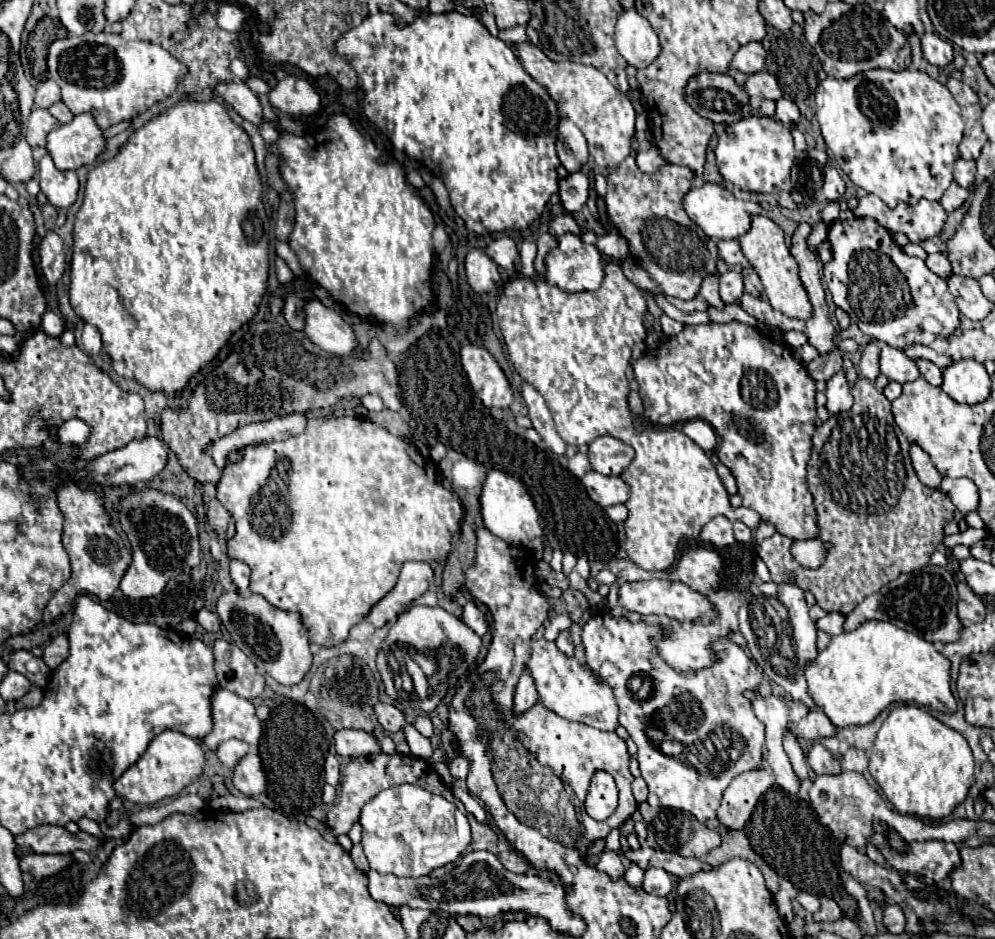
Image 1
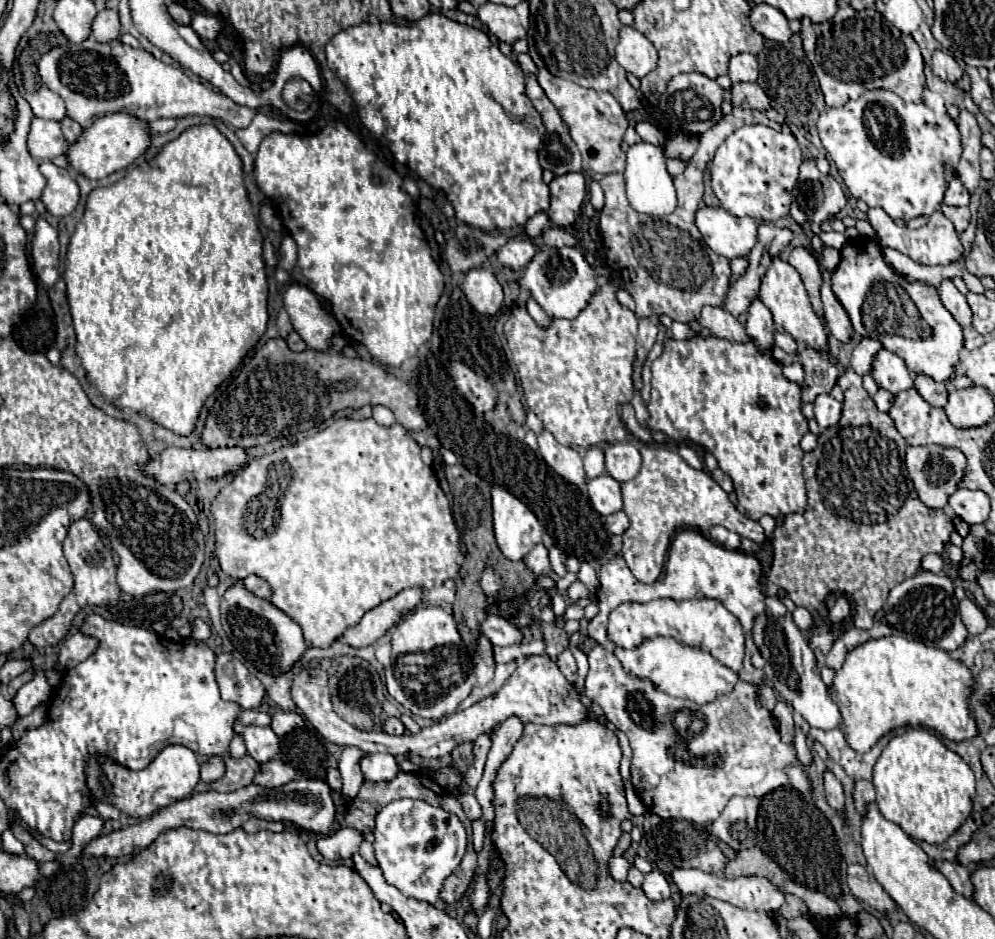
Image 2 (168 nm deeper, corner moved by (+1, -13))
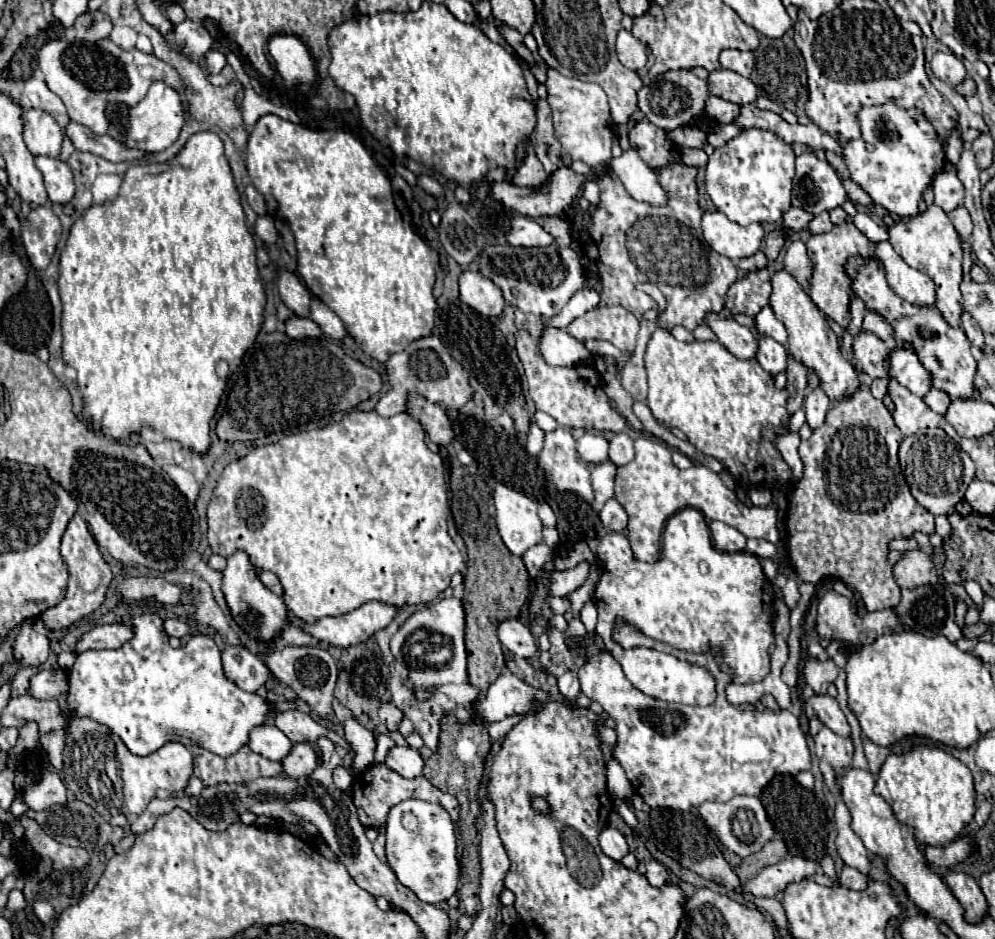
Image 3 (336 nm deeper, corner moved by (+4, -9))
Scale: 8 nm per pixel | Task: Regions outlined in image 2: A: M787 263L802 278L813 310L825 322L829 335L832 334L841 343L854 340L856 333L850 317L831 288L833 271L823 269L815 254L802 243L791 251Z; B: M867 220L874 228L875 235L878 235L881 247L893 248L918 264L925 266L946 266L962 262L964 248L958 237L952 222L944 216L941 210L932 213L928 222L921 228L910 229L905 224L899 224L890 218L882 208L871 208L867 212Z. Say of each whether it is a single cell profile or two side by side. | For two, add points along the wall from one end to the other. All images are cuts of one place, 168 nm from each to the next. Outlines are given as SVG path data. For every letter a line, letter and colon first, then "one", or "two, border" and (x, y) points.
A: two, border (822, 268), (820, 270), (822, 278), (820, 300), (823, 318)
B: one

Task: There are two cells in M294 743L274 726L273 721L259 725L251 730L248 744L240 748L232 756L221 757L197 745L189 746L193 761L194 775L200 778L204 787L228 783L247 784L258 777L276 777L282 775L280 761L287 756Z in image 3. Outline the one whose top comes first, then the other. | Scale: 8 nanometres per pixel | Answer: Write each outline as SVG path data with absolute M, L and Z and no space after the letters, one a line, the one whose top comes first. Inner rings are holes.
M273 721L253 728L247 744L255 754L277 762L287 756L293 745L294 743L274 726Z
M197 745L189 746L194 775L200 778L204 787L228 783L247 784L258 777L282 775L280 762L263 758L245 745L232 756L221 757Z

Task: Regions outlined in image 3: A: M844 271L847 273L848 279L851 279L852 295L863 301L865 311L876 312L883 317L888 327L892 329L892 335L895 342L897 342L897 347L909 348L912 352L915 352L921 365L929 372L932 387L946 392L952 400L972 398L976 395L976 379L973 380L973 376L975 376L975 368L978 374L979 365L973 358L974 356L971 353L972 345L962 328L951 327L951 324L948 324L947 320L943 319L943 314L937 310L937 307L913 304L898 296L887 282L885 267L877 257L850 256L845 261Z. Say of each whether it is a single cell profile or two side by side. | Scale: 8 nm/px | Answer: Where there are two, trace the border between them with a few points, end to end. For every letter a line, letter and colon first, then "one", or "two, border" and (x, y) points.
A: one

